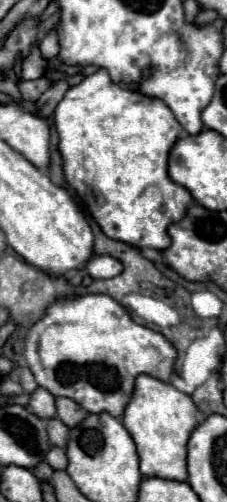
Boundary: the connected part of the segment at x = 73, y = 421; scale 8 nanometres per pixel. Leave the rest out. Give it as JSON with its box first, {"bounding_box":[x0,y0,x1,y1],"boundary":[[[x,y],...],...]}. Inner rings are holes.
{"bounding_box":[56,397,88,429],"boundary":[[[66,397],[56,399],[56,409],[58,409],[58,419],[70,429],[80,425],[80,421],[84,421],[84,417],[88,417],[86,409],[82,409],[76,401],[66,399]]]}

